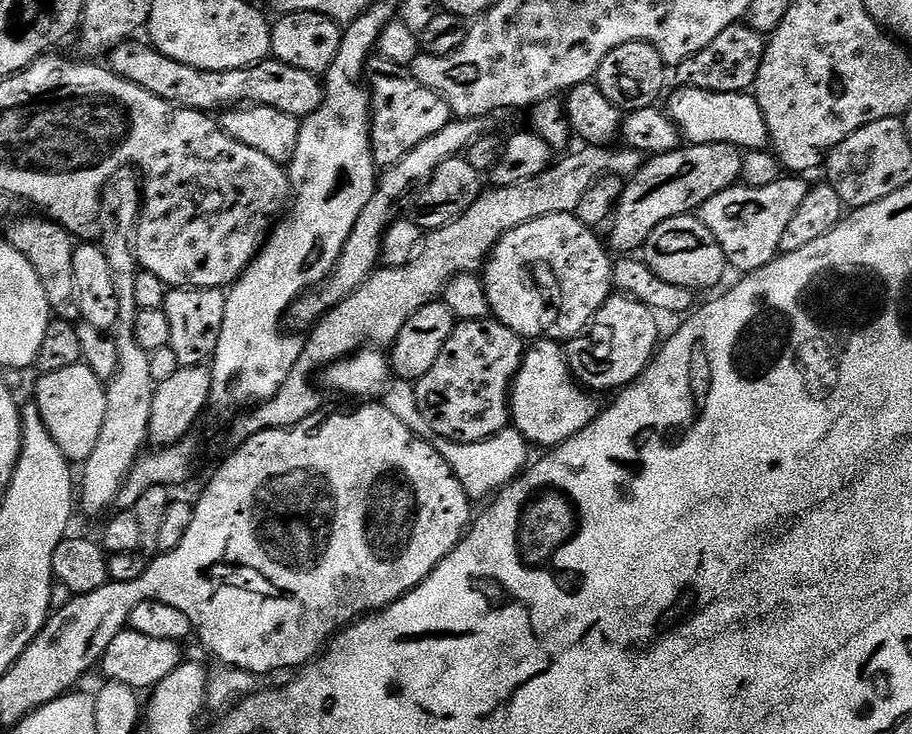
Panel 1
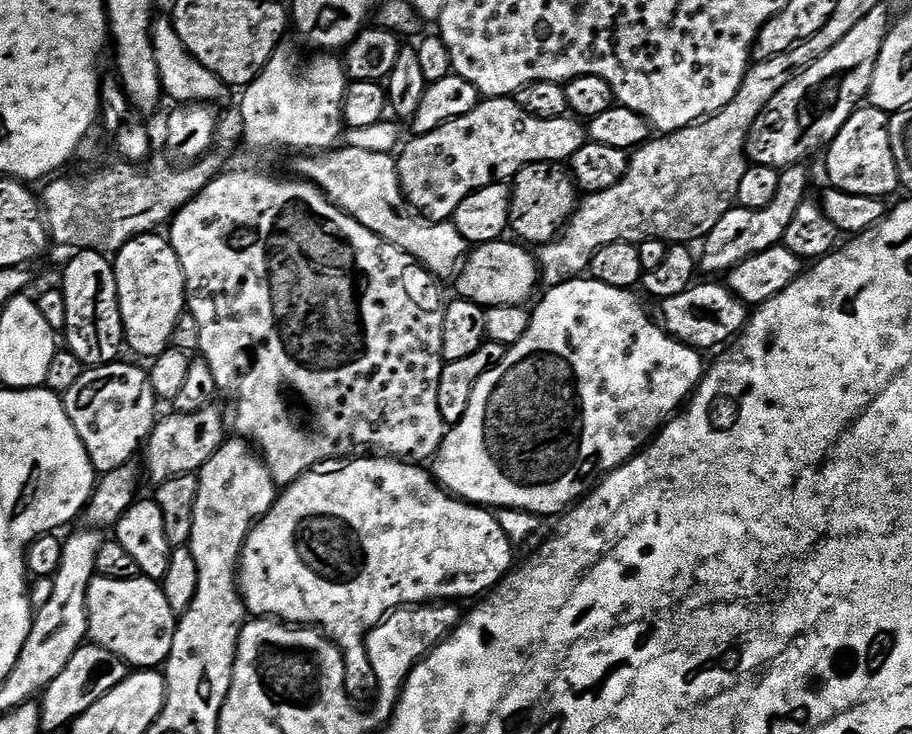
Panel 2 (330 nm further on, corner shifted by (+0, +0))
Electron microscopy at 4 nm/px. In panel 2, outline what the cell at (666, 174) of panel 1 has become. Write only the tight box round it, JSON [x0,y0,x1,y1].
[744,6,890,170]

